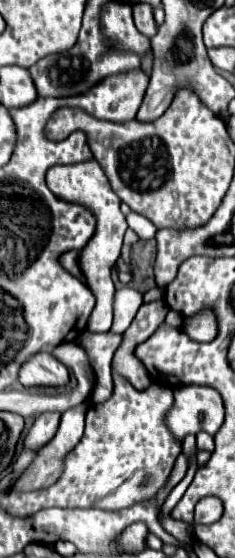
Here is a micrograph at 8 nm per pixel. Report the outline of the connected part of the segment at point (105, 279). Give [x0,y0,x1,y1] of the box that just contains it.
[47,159,157,333]

